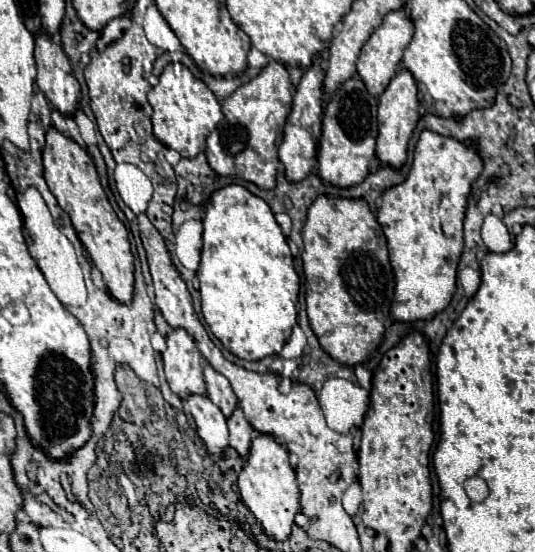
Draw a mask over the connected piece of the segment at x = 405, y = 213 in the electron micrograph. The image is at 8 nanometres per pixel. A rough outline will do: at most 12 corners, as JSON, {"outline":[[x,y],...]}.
{"outline":[[424,130],[378,224],[390,318],[432,320],[456,292],[472,144]]}

